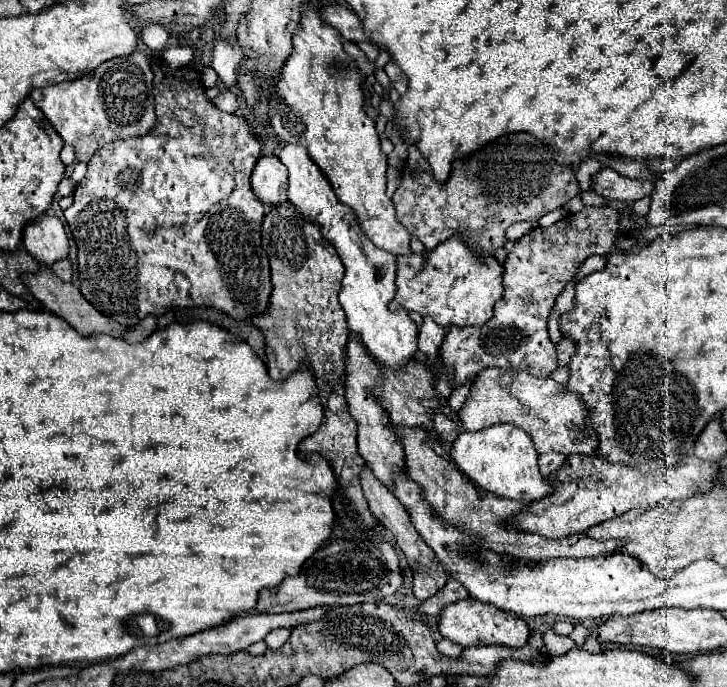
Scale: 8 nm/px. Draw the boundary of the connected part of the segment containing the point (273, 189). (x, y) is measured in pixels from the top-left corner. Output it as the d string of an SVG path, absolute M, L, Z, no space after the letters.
M260 156L252 170L252 190L266 206L286 202L288 170L276 156Z

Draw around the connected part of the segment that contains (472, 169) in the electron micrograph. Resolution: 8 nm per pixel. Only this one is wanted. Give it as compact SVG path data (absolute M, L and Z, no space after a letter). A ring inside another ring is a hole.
M528 132L506 134L502 140L488 142L470 156L454 160L446 182L434 180L432 168L418 146L410 138L402 138L408 144L408 160L392 196L396 218L432 250L450 236L462 234L472 250L494 254L504 244L504 232L510 224L540 220L546 212L562 208L570 198L580 194L574 166L558 164L554 152Z

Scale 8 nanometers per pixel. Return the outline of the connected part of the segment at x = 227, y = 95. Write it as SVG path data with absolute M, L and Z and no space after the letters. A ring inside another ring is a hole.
M224 90L220 96L214 98L214 102L224 112L236 112L238 106L240 106L240 100L238 100L238 96L232 90Z

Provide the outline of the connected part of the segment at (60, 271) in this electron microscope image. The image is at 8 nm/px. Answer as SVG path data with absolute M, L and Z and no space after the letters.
M62 258L62 260L54 262L52 270L54 270L54 274L58 274L58 278L62 278L62 280L70 282L70 278L72 278L72 266L70 266L68 258Z

